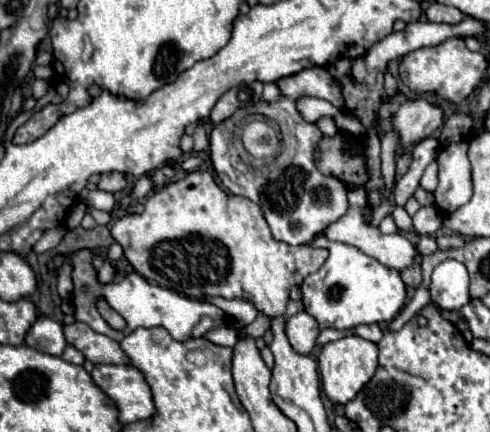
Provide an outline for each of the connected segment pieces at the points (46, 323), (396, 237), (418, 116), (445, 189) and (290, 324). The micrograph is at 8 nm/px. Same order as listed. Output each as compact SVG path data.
M39 317L29 329L25 345L49 355L61 355L63 349L67 347L67 341L63 335L63 327L57 321L49 317Z
M363 187L355 189L355 191L349 191L349 211L343 215L343 219L331 223L327 229L325 229L325 237L331 239L331 241L341 241L341 243L347 243L347 245L353 245L357 247L359 251L363 251L365 255L369 257L375 257L379 263L383 263L385 267L389 269L395 269L395 271L403 271L407 267L411 267L415 263L415 257L417 257L417 249L415 245L403 237L401 233L393 233L393 235L383 235L377 227L371 227L365 219L361 219L361 211L367 207L367 193Z
M409 99L399 107L393 119L393 129L399 133L401 145L409 147L425 137L431 137L443 123L443 109L427 99Z
M451 143L437 155L439 185L435 189L435 203L441 211L451 213L465 205L471 195L471 165L467 159L467 143Z
M301 311L301 313L287 319L285 335L287 335L291 347L299 355L309 355L315 347L315 341L319 335L319 325L315 323L315 319L311 319L311 315Z

